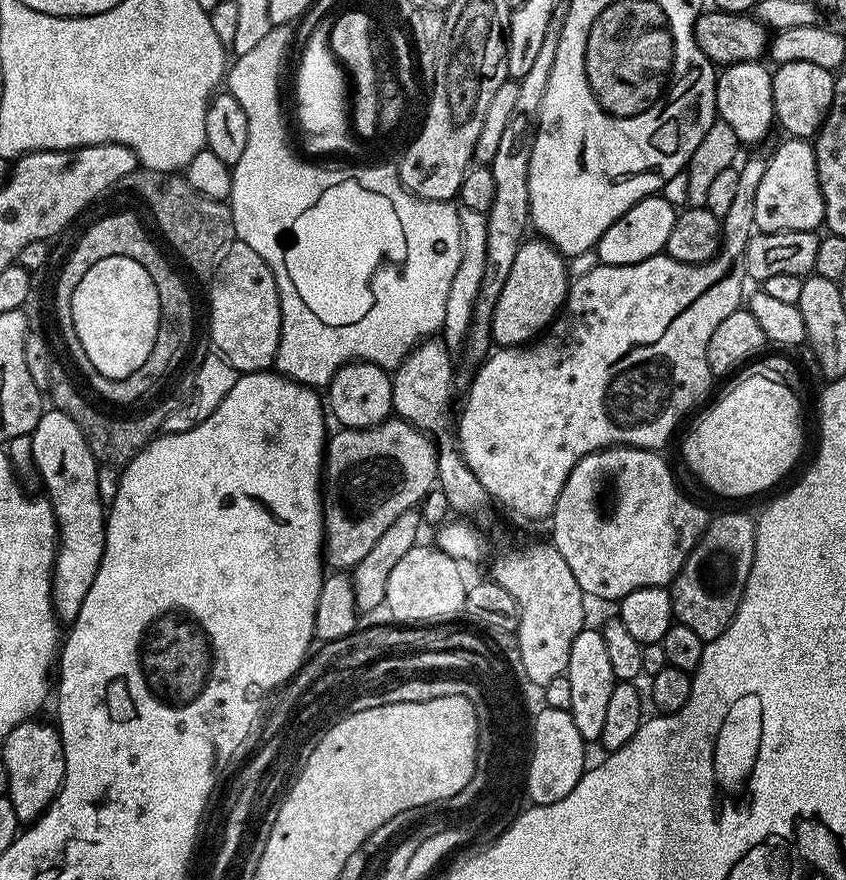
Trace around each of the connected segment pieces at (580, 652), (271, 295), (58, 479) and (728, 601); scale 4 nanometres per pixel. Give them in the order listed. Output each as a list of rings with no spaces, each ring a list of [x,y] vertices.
[[[584,627],[570,648],[570,662],[566,673],[570,682],[570,711],[578,734],[586,742],[599,741],[602,726],[606,723],[606,710],[610,694],[617,684],[614,670],[610,670],[610,658],[606,651],[603,631],[599,627]]]
[[[235,239],[222,262],[218,262],[210,283],[215,351],[227,358],[240,374],[271,369],[280,345],[280,295],[270,266],[246,242]]]
[[[46,410],[40,415],[38,426],[31,436],[35,471],[48,491],[46,499],[52,506],[52,519],[56,521],[58,537],[52,560],[52,610],[61,625],[71,626],[78,618],[78,610],[82,610],[86,594],[90,594],[90,586],[94,586],[104,553],[106,504],[100,501],[101,469],[82,430],[78,430],[78,422],[66,414]]]
[[[728,512],[725,516],[713,515],[708,521],[708,528],[700,535],[700,541],[694,545],[682,570],[670,585],[675,623],[690,626],[690,630],[694,630],[694,634],[698,634],[698,638],[705,642],[721,636],[730,626],[742,602],[742,594],[750,578],[750,566],[754,562],[754,550],[757,546],[758,524],[755,519],[752,521],[744,512]]]

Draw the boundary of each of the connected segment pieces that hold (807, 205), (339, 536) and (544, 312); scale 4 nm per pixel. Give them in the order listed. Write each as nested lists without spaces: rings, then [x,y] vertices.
[[[807,139],[785,141],[777,146],[772,157],[767,157],[762,182],[758,182],[758,194],[754,198],[756,228],[760,232],[816,232],[824,224],[824,199],[818,182],[815,147]]]
[[[389,418],[373,428],[340,428],[327,437],[322,469],[326,481],[323,549],[333,569],[355,568],[398,514],[413,511],[437,487],[437,451],[425,433],[399,418]]]
[[[545,240],[521,244],[509,277],[495,304],[492,315],[492,339],[499,347],[517,347],[529,343],[559,315],[570,287],[566,276],[565,259]]]

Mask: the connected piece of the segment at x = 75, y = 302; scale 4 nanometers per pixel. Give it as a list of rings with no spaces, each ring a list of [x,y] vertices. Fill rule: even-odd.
[[[108,256],[82,274],[80,287],[72,295],[72,321],[84,356],[94,362],[98,373],[124,379],[154,350],[154,336],[161,331],[158,290],[150,274],[132,256]]]

